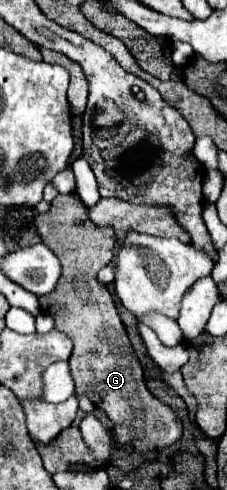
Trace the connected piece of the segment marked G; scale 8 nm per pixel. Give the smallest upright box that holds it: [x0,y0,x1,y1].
[34,194,182,450]

